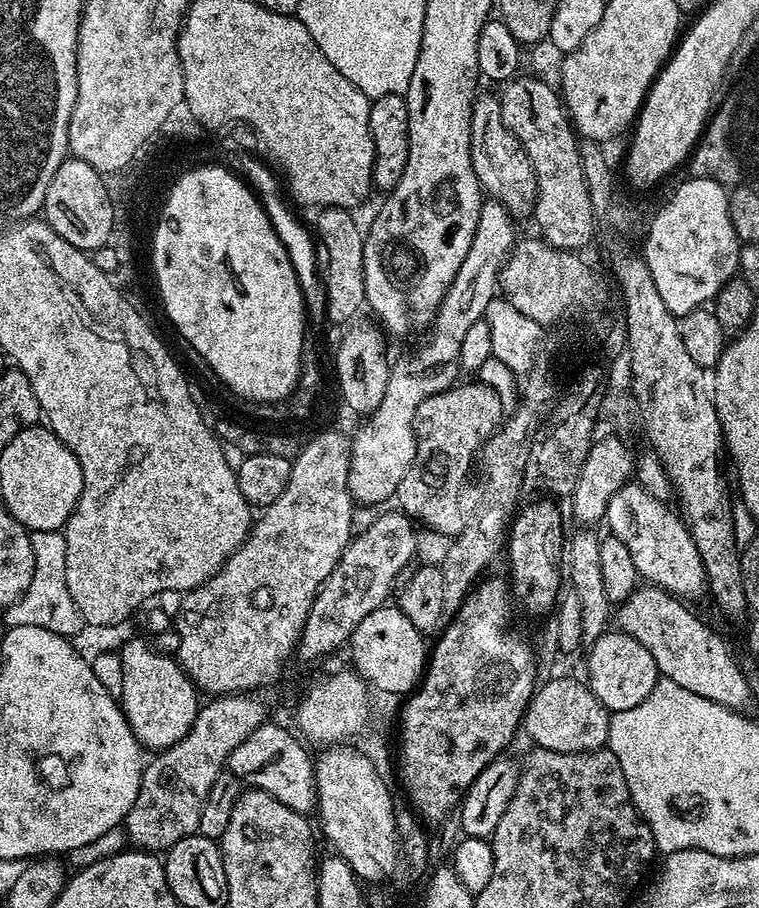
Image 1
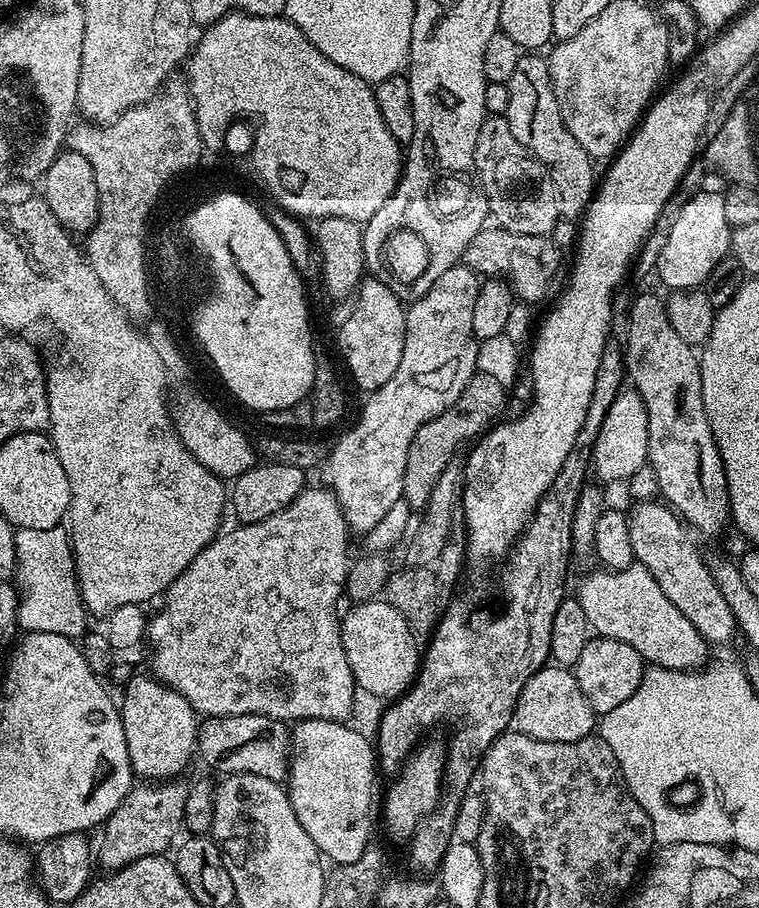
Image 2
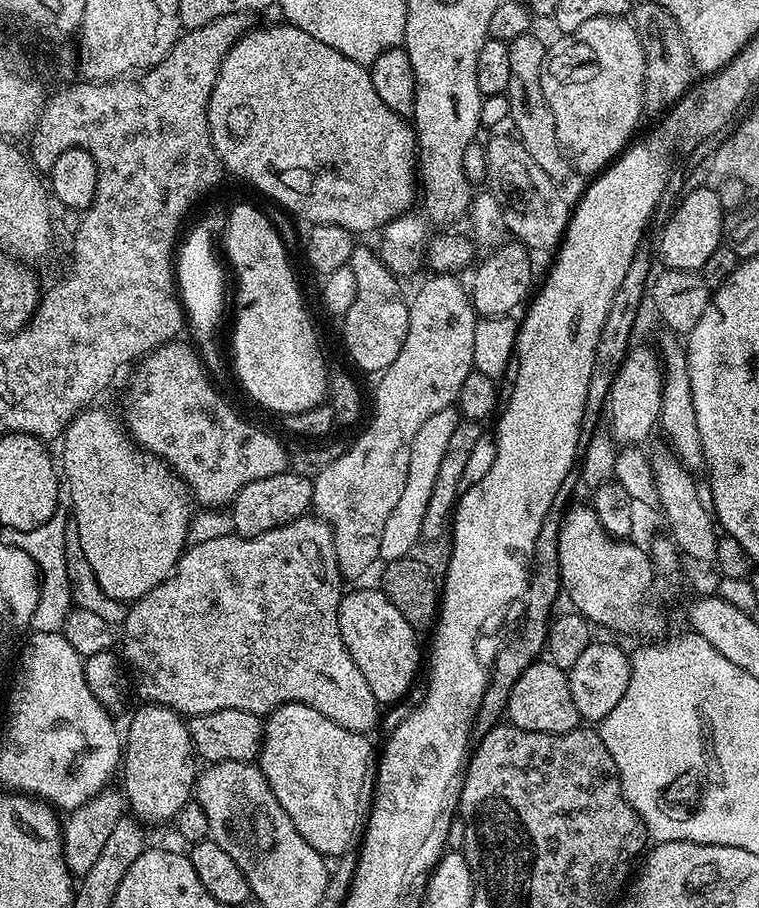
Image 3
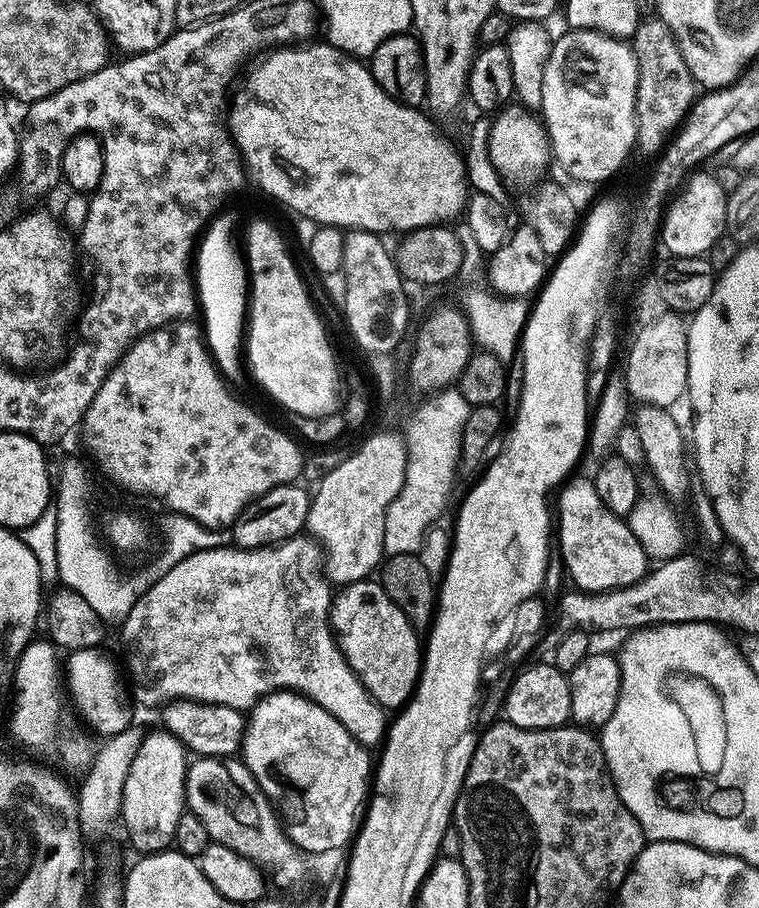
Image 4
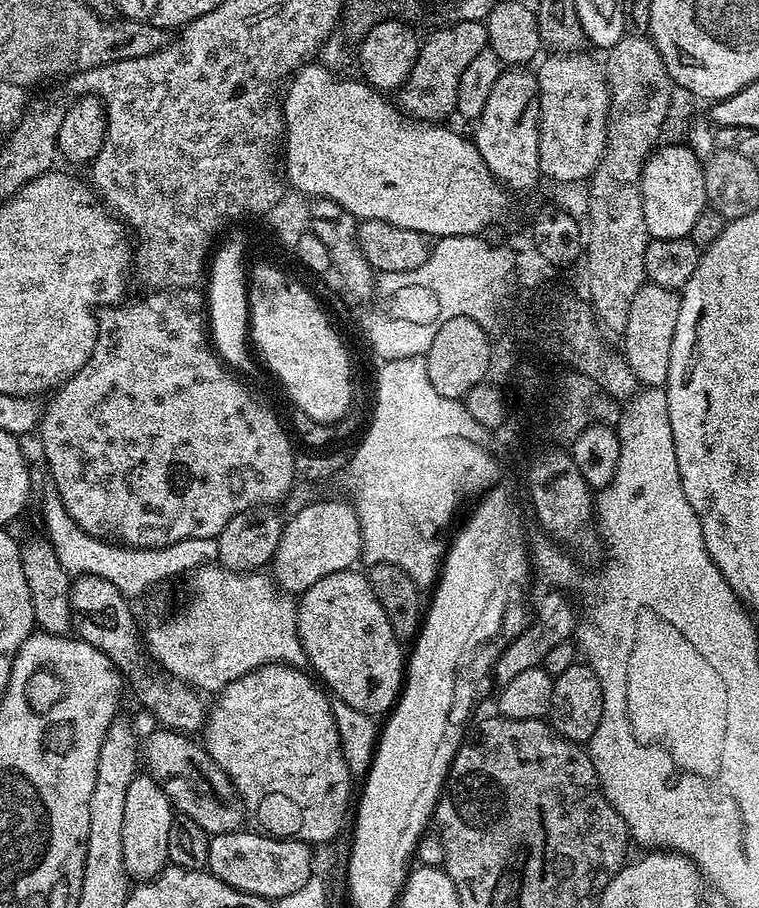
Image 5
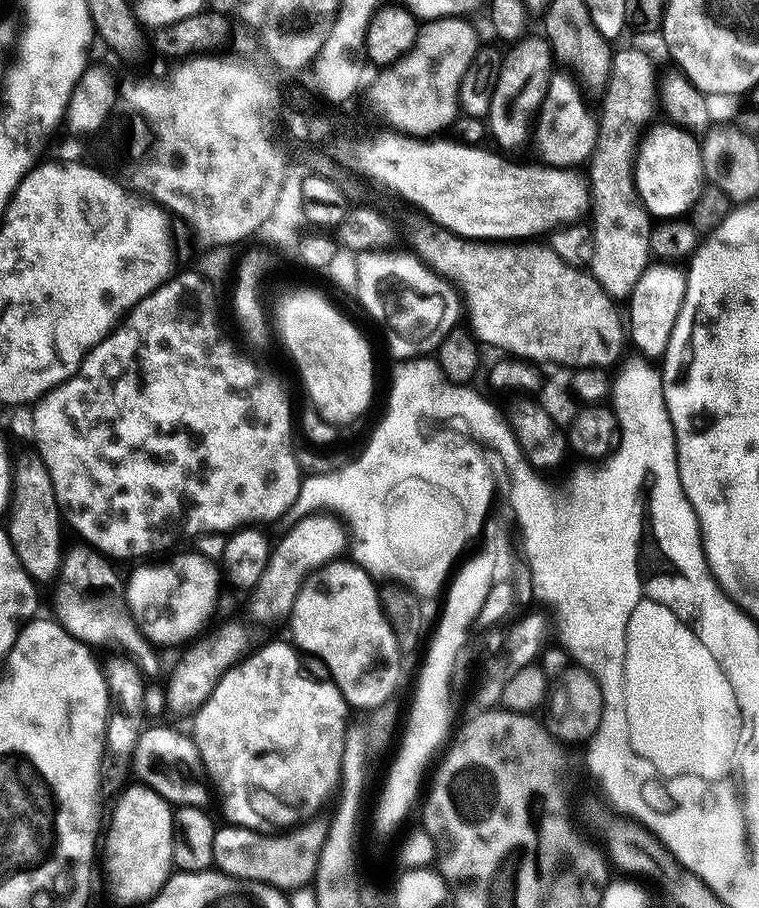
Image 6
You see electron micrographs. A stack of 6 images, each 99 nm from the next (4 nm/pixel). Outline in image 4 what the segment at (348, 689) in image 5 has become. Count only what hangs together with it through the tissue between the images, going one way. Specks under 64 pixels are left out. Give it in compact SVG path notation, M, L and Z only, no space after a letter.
M372 578L343 585L332 598L330 627L341 655L373 700L385 710L403 709L420 678L422 640L383 586Z

